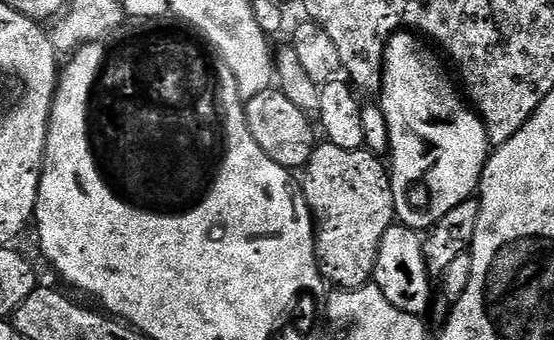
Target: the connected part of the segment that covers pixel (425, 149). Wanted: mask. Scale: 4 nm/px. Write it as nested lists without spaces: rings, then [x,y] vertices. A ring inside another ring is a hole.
[[[411,30],[392,33],[384,51],[384,75],[380,81],[378,107],[384,113],[388,127],[387,155],[392,156],[390,175],[394,190],[394,210],[396,220],[401,225],[415,230],[432,228],[434,222],[454,210],[454,206],[473,199],[477,195],[490,155],[488,131],[480,119],[480,113],[465,99],[458,84],[456,89],[456,84],[448,77],[443,63],[445,61]]]

